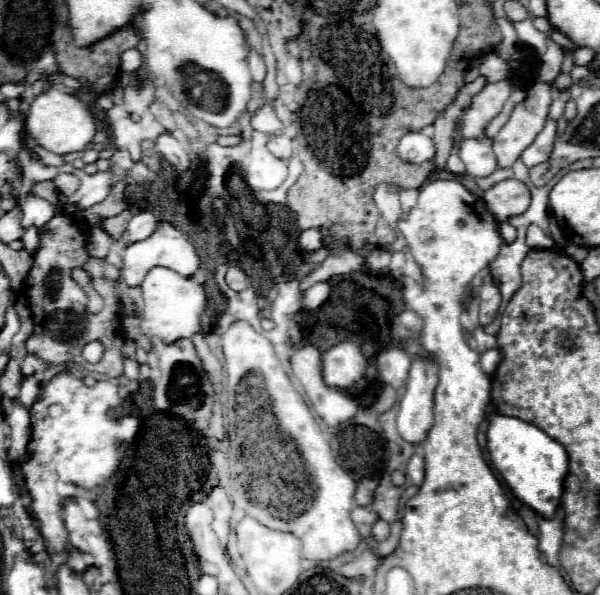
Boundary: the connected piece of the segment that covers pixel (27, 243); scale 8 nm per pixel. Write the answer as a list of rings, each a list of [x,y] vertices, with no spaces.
[[[29,227],[27,231],[25,231],[25,235],[21,237],[21,241],[23,241],[23,247],[25,247],[25,251],[27,253],[35,253],[37,251],[37,247],[39,247],[39,237],[41,237],[41,229],[39,227]]]

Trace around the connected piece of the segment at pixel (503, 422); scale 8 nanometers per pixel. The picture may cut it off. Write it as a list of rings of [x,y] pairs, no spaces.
[[[491,403],[487,405],[487,419],[487,449],[493,467],[501,473],[501,477],[507,481],[513,495],[521,503],[529,505],[543,517],[553,517],[563,493],[563,479],[569,471],[569,459],[563,445],[545,435],[533,423],[525,423],[517,417],[497,413]]]

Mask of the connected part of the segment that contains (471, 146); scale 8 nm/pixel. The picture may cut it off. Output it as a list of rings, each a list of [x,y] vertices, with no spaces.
[[[465,139],[459,151],[461,161],[471,177],[487,177],[497,169],[497,159],[493,155],[493,139]]]

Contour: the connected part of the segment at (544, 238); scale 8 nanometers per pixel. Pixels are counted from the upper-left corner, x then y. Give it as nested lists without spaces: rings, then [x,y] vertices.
[[[531,225],[527,229],[527,245],[535,249],[551,249],[555,247],[555,241],[549,235],[545,235],[537,225]]]

